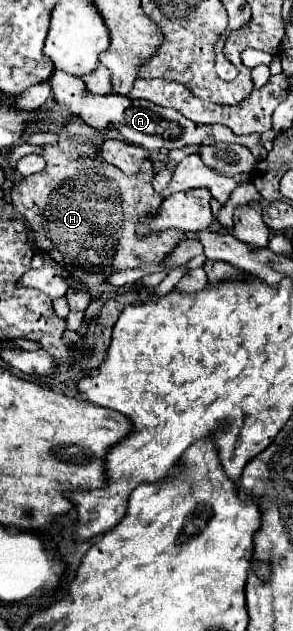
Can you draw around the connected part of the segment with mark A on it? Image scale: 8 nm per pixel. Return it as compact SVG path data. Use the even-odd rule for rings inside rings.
M55 70L53 78L49 82L53 86L53 96L55 96L57 104L67 106L71 114L79 116L81 120L85 120L89 126L93 126L97 130L103 130L103 124L113 122L119 128L119 134L121 134L123 140L127 140L131 144L137 144L137 146L143 146L147 150L161 150L161 146L167 146L169 150L173 150L173 148L183 148L185 144L219 144L219 142L227 142L227 144L247 146L257 160L267 158L267 150L261 144L261 134L235 136L229 128L223 128L219 124L213 124L213 126L191 124L191 120L183 118L173 108L157 106L151 100L133 100L133 98L119 96L119 94L97 96L97 94L91 94L85 88L81 78L69 76L67 72L61 72L61 70Z

